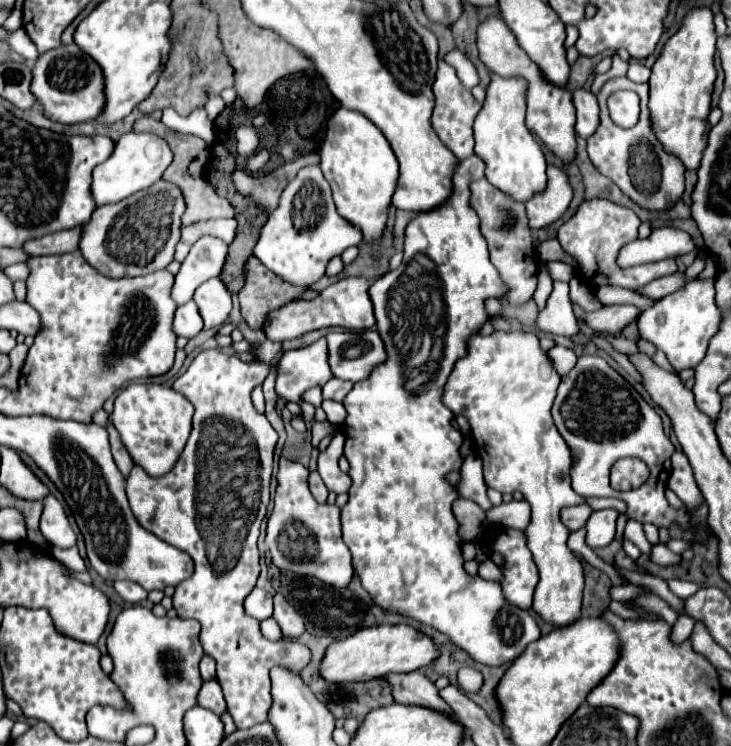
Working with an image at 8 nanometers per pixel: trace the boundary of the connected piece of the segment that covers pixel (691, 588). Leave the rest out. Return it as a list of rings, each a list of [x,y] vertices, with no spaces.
[[[669,579],[667,585],[669,585],[669,589],[671,589],[677,597],[683,597],[683,599],[687,599],[687,597],[691,597],[695,591],[699,591],[699,585],[697,585],[697,583],[683,581],[683,579]]]

